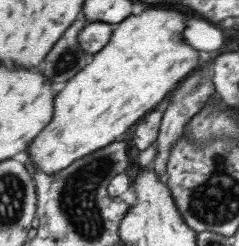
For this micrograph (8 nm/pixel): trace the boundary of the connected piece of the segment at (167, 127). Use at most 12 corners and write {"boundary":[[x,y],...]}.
{"boundary":[[192,72],[169,95],[157,132],[154,173],[164,177],[186,122],[215,94],[211,78]]}

